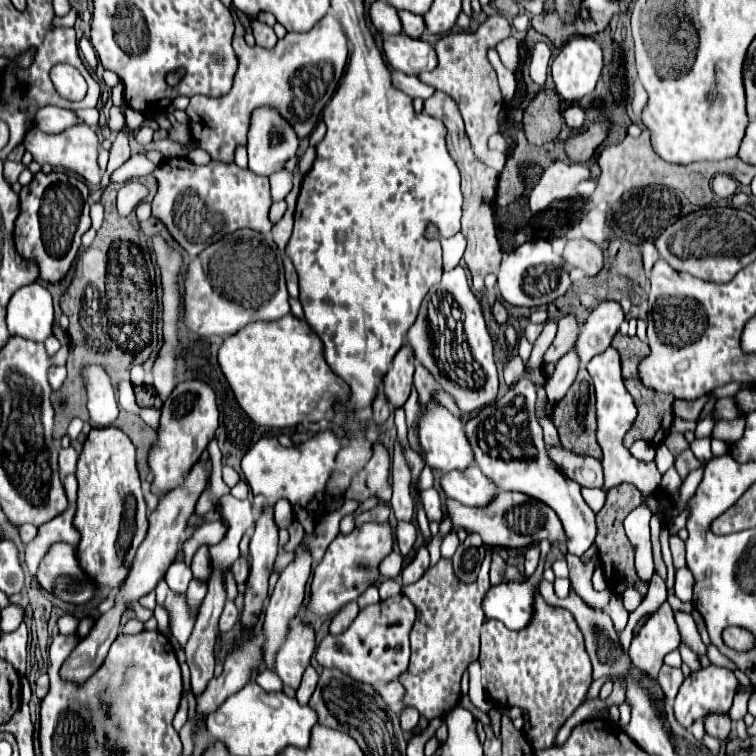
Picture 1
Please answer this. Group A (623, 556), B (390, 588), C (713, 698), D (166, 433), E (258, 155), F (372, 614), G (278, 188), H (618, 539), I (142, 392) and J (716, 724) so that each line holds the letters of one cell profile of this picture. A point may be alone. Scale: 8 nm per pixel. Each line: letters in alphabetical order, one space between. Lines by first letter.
A H
B
C
D
E
F
G
I
J

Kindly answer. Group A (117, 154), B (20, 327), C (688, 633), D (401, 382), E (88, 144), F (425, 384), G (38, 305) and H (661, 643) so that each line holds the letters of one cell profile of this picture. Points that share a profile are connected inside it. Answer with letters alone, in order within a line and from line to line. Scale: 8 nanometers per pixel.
A
B G
C
D
E
F
H

